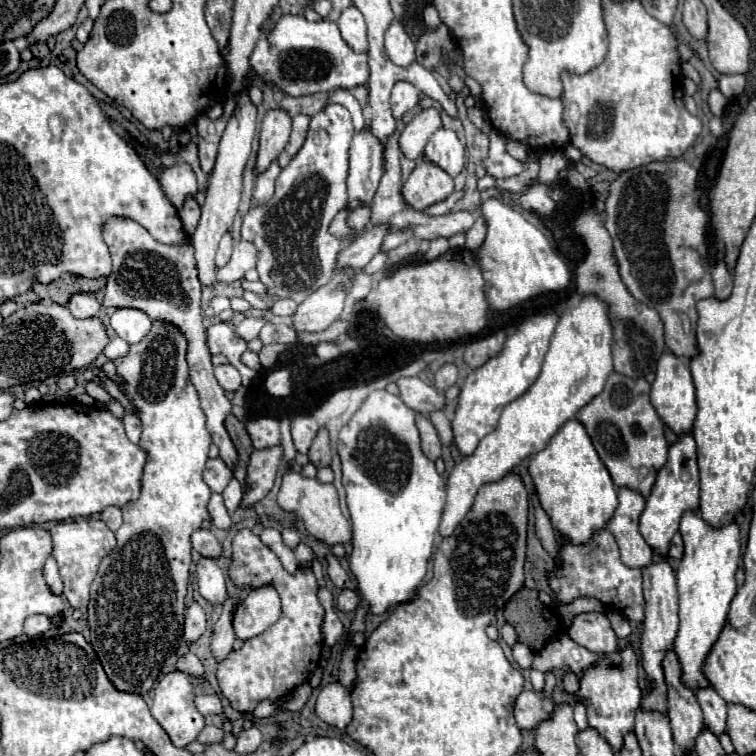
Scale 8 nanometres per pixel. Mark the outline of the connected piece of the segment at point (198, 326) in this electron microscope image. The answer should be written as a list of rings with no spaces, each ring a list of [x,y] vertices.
[[[112,217],[102,227],[104,243],[110,249],[114,269],[108,277],[104,289],[104,305],[106,307],[132,307],[144,311],[150,319],[170,321],[184,331],[188,337],[188,365],[190,379],[198,391],[200,407],[206,415],[206,427],[212,435],[212,441],[220,449],[220,459],[234,469],[238,465],[238,453],[232,445],[232,439],[224,427],[224,419],[230,415],[232,403],[228,401],[224,389],[218,385],[214,377],[214,365],[210,361],[210,351],[206,345],[206,329],[202,325],[200,313],[200,281],[196,271],[194,247],[192,245],[164,245],[156,241],[140,223],[128,217]]]

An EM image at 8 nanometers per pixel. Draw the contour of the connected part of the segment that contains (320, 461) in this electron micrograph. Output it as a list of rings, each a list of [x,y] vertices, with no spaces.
[[[320,427],[314,443],[310,445],[308,455],[316,467],[328,467],[330,465],[330,437],[328,437],[328,431],[324,427]]]

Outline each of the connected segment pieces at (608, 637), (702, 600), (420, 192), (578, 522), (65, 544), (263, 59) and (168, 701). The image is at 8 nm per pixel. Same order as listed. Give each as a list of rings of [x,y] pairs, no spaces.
[[[582,613],[574,617],[568,635],[592,653],[608,655],[618,649],[618,637],[614,635],[610,621],[604,613]]]
[[[686,511],[680,519],[680,533],[684,539],[684,557],[680,567],[676,569],[678,577],[678,603],[680,603],[680,629],[674,641],[674,651],[682,663],[682,681],[690,689],[706,687],[708,679],[704,679],[702,663],[718,639],[732,597],[736,595],[734,573],[740,561],[740,529],[738,523],[732,521],[724,527],[708,525],[698,511]]]
[[[420,161],[402,187],[406,203],[414,209],[426,209],[444,201],[452,191],[454,179],[432,161]]]
[[[570,419],[564,423],[564,427],[550,439],[548,447],[532,457],[528,469],[552,527],[572,543],[586,543],[592,533],[604,529],[614,515],[618,505],[616,487],[580,421]]]
[[[98,517],[88,519],[76,519],[76,521],[60,521],[52,529],[52,541],[54,541],[54,559],[60,569],[60,577],[64,581],[64,597],[70,605],[84,609],[88,605],[88,593],[90,583],[98,571],[100,561],[116,547],[114,533],[106,527],[106,523]]]
[[[284,15],[274,31],[266,37],[260,39],[250,55],[250,65],[258,71],[262,81],[278,81],[280,77],[280,89],[286,91],[288,95],[300,97],[300,95],[310,95],[318,91],[336,91],[336,89],[354,89],[358,85],[366,85],[368,81],[368,55],[366,53],[356,53],[344,39],[340,37],[338,25],[334,21],[308,21],[302,15]]]
[[[172,671],[172,673],[166,673],[160,677],[160,681],[156,683],[156,689],[154,689],[154,699],[152,699],[150,711],[152,711],[154,719],[164,727],[164,731],[168,733],[168,737],[172,739],[172,743],[176,747],[186,747],[188,743],[196,741],[198,733],[206,725],[204,715],[194,705],[192,677],[190,677],[190,673],[184,673],[184,671]]]

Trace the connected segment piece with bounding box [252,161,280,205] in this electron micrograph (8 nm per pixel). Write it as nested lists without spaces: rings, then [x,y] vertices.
[[[276,161],[264,173],[258,173],[256,185],[252,191],[252,205],[264,205],[274,195],[274,181],[278,173],[280,173],[280,167]]]

